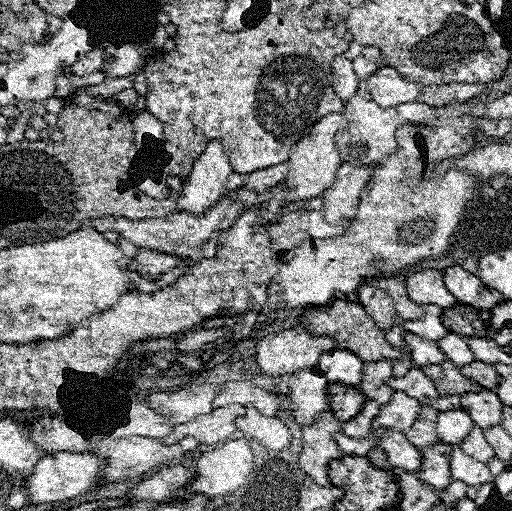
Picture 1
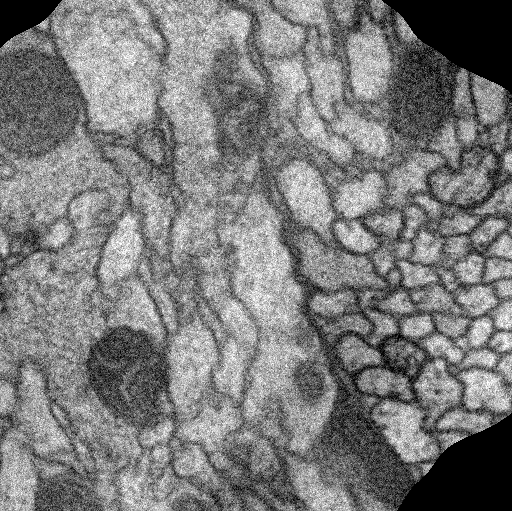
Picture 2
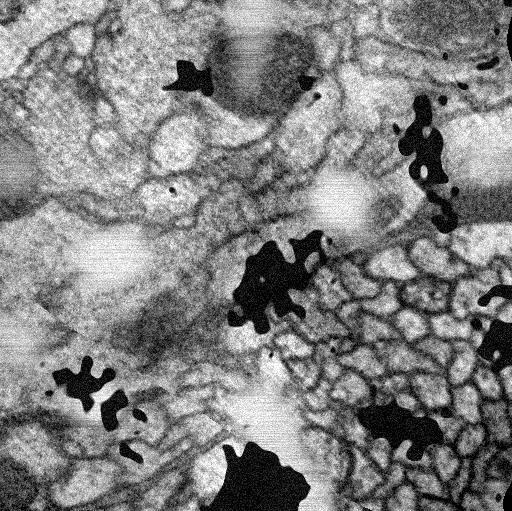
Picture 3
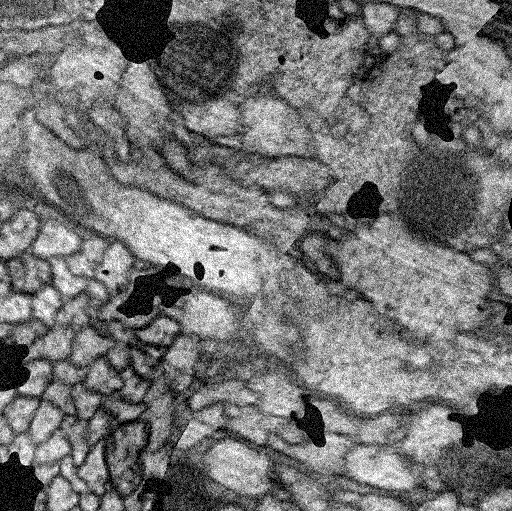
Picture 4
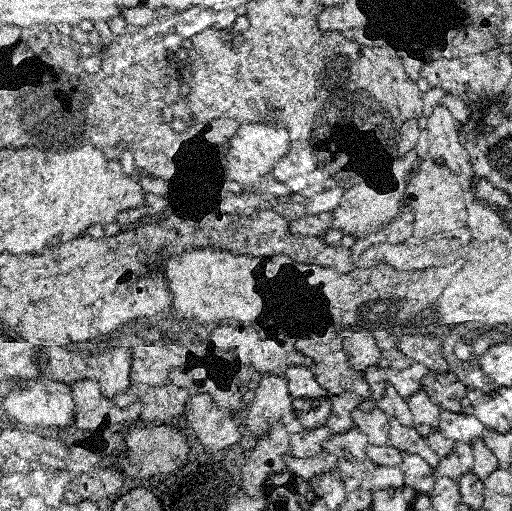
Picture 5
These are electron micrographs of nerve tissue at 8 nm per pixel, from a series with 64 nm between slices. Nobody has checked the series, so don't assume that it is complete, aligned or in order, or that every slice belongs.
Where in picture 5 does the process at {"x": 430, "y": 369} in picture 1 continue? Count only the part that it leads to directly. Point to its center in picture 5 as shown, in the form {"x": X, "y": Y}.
{"x": 407, "y": 440}

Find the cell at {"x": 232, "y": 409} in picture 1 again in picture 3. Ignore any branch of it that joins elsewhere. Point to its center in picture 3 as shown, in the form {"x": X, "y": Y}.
{"x": 203, "y": 427}

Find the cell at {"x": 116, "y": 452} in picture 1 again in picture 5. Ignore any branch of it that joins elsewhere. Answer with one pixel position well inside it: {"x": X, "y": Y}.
{"x": 92, "y": 411}

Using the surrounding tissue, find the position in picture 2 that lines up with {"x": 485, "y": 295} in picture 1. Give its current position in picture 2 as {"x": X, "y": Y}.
{"x": 397, "y": 388}

